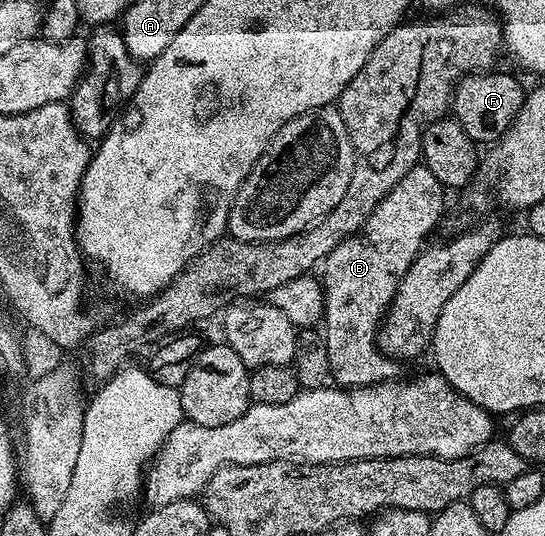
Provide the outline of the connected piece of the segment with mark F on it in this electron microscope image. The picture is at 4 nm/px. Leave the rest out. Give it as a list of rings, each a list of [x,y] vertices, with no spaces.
[[[499,71],[473,72],[470,76],[464,76],[455,86],[454,119],[458,120],[471,140],[483,146],[490,146],[503,137],[523,105],[525,88],[522,88],[509,73]]]

